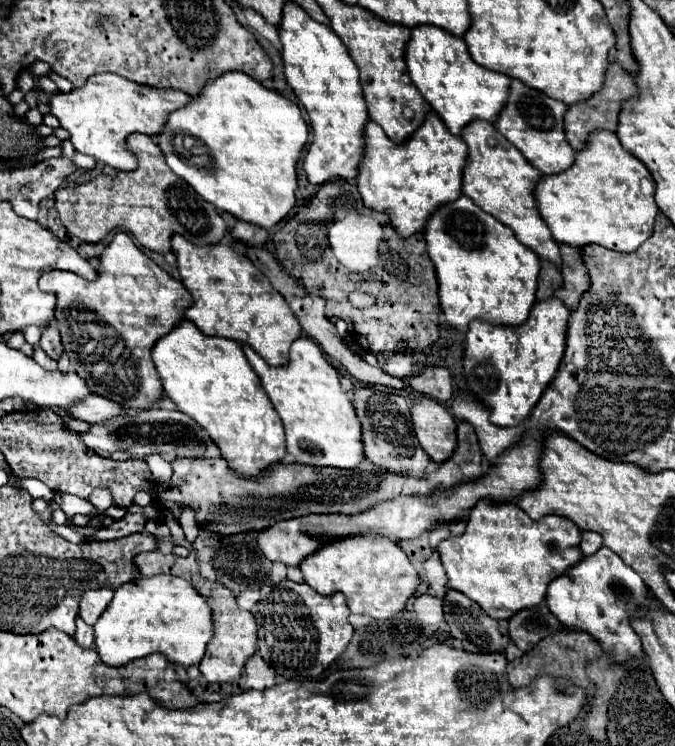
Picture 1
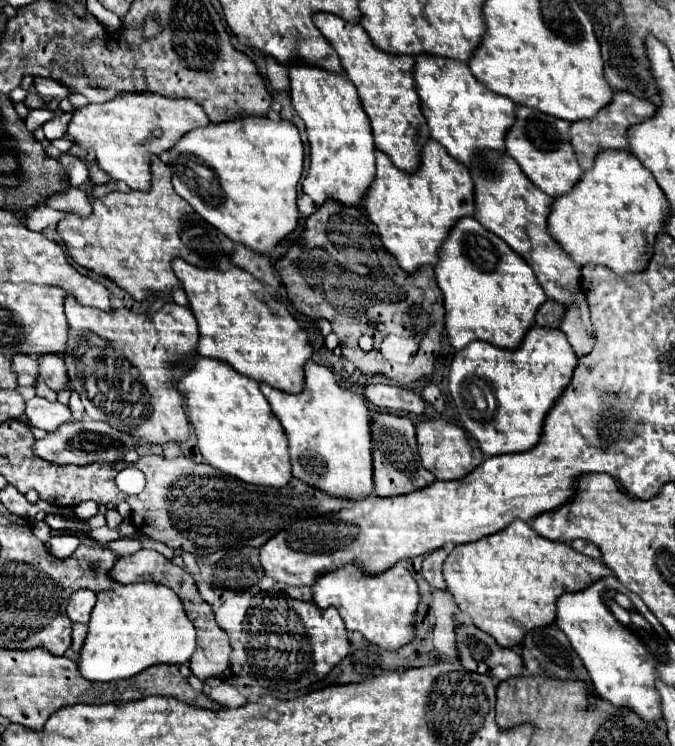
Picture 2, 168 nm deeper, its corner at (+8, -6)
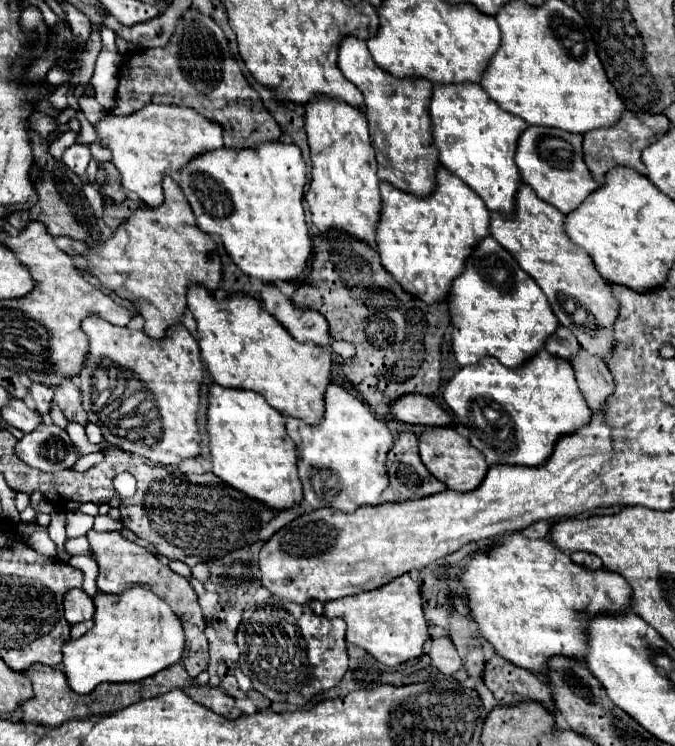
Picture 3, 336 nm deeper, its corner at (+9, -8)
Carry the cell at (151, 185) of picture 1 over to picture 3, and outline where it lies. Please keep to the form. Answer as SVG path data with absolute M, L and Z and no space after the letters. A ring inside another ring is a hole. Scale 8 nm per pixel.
M163 176L165 202L157 208L141 206L113 230L111 238L87 248L81 256L87 272L117 296L127 298L145 318L151 338L161 338L165 328L181 322L185 312L185 292L189 282L201 284L211 292L221 280L221 258L217 244L195 226L193 212L183 192L171 176Z

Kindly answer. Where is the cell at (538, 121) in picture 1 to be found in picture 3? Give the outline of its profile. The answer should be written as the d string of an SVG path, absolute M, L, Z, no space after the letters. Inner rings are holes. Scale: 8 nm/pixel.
M527 126L527 130L519 136L519 142L517 142L515 164L519 168L523 182L529 184L541 200L553 204L563 214L569 214L571 210L575 210L599 186L589 176L589 170L585 168L581 140L583 136L563 132L559 128Z

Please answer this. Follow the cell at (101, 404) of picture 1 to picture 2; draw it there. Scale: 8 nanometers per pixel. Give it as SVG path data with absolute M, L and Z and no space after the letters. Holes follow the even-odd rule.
M38 396L32 400L26 400L24 416L30 426L42 428L46 432L52 432L60 424L72 420L72 412L68 406L60 402L48 402L46 398L38 398Z

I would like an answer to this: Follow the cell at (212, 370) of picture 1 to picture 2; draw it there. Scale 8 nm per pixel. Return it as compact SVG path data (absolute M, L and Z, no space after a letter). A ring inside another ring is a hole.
M196 356L192 370L178 382L178 390L186 398L200 452L210 466L254 486L282 488L292 480L288 438L256 380L244 378L220 360Z

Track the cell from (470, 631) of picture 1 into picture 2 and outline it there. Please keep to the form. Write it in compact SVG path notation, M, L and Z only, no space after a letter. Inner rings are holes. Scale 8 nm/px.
M458 626L456 644L460 664L470 672L492 676L498 682L522 676L522 656L510 648L498 646L494 638L474 626Z

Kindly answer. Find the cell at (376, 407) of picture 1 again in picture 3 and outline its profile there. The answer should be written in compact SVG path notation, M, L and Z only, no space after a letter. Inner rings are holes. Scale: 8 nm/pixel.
M409 430L399 432L393 448L387 454L385 466L389 468L389 486L383 490L381 500L421 498L445 490L445 484L441 484L423 466L417 450L417 436Z

